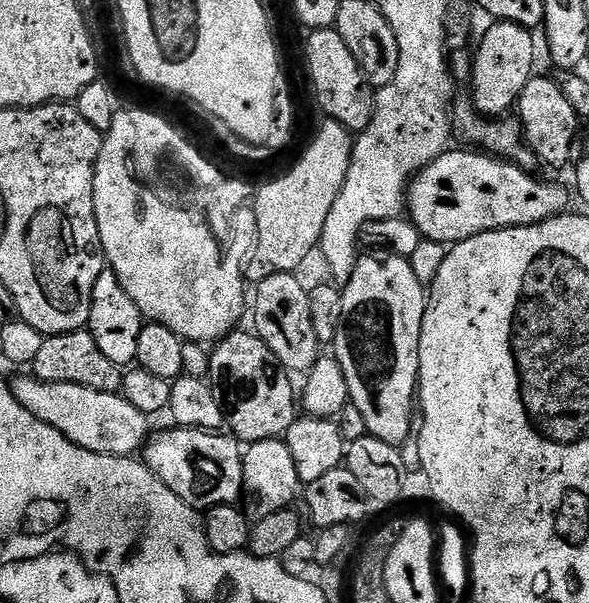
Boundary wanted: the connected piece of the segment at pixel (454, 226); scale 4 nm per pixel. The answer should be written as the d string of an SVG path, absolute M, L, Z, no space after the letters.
M481 151L442 153L431 165L426 165L411 180L406 194L409 220L428 241L439 241L450 247L455 243L487 233L493 229L513 229L515 225L535 225L567 212L571 194L550 181L537 181L533 172L521 169L508 161L491 157Z

